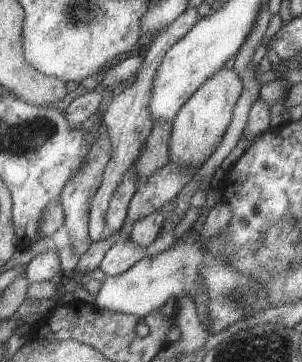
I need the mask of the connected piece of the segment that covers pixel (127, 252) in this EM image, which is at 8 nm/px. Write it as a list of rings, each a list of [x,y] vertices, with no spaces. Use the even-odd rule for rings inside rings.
[[[128,240],[120,244],[112,245],[104,254],[98,267],[101,272],[109,276],[121,274],[131,268],[135,262],[145,256],[145,249]]]

